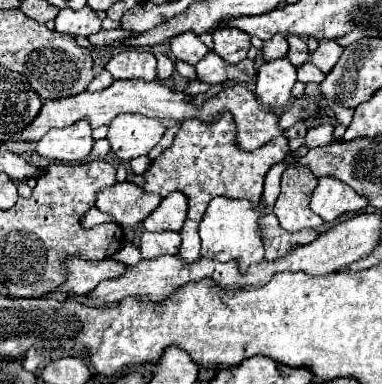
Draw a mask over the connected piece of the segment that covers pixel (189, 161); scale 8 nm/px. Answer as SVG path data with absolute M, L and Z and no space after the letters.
M231 112L219 114L213 122L203 120L185 120L175 134L173 144L163 150L145 170L145 190L155 192L159 196L169 196L171 192L179 190L189 200L189 216L181 230L181 248L179 256L185 262L193 262L199 258L199 236L197 226L209 206L209 202L215 196L227 196L227 198L247 198L247 200L261 200L263 194L263 178L269 172L269 168L277 162L281 162L289 152L289 140L285 136L279 136L271 140L267 146L257 150L247 151L235 144L235 122Z

